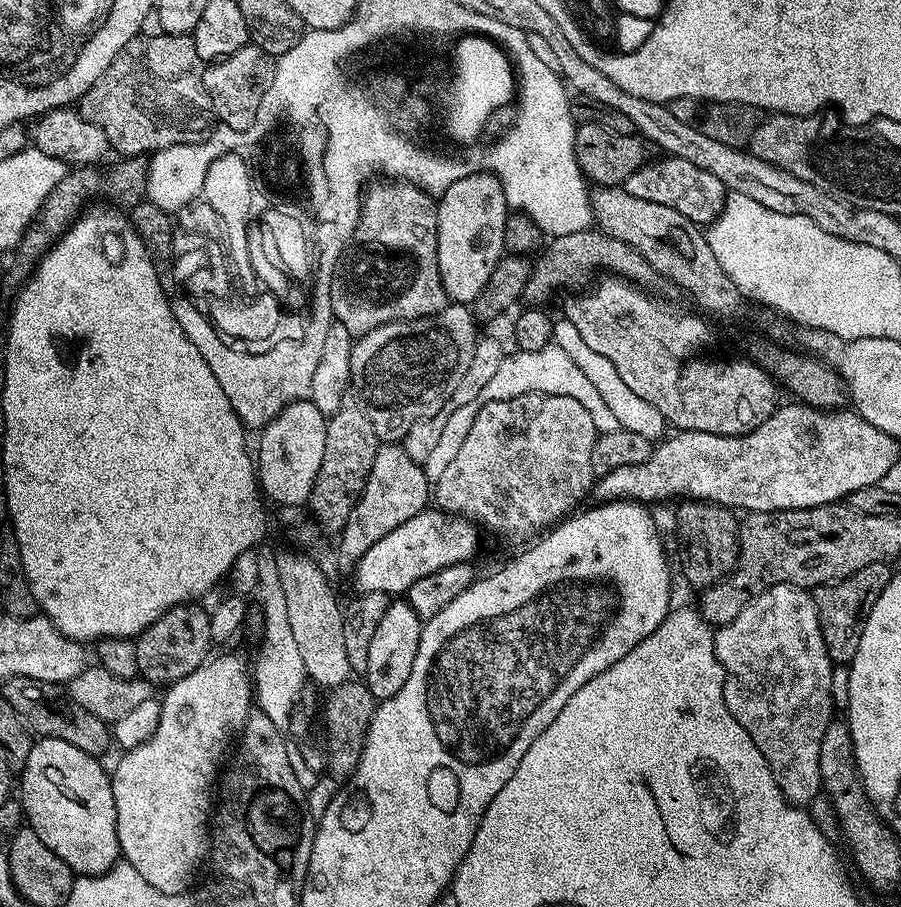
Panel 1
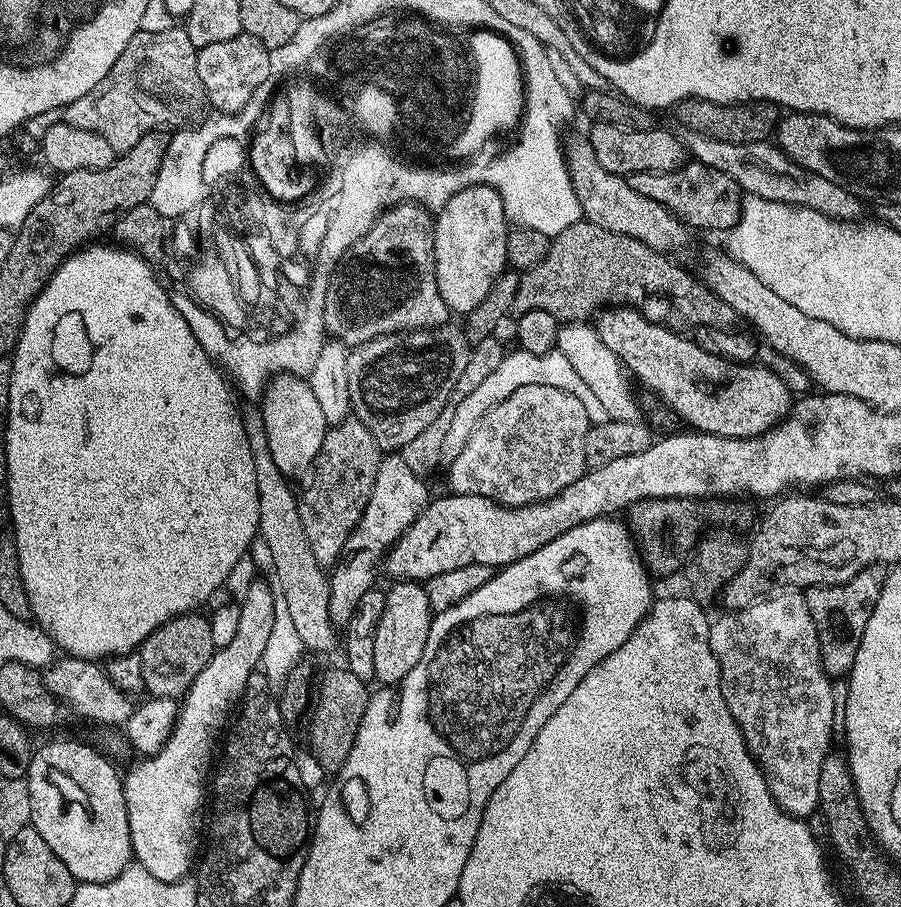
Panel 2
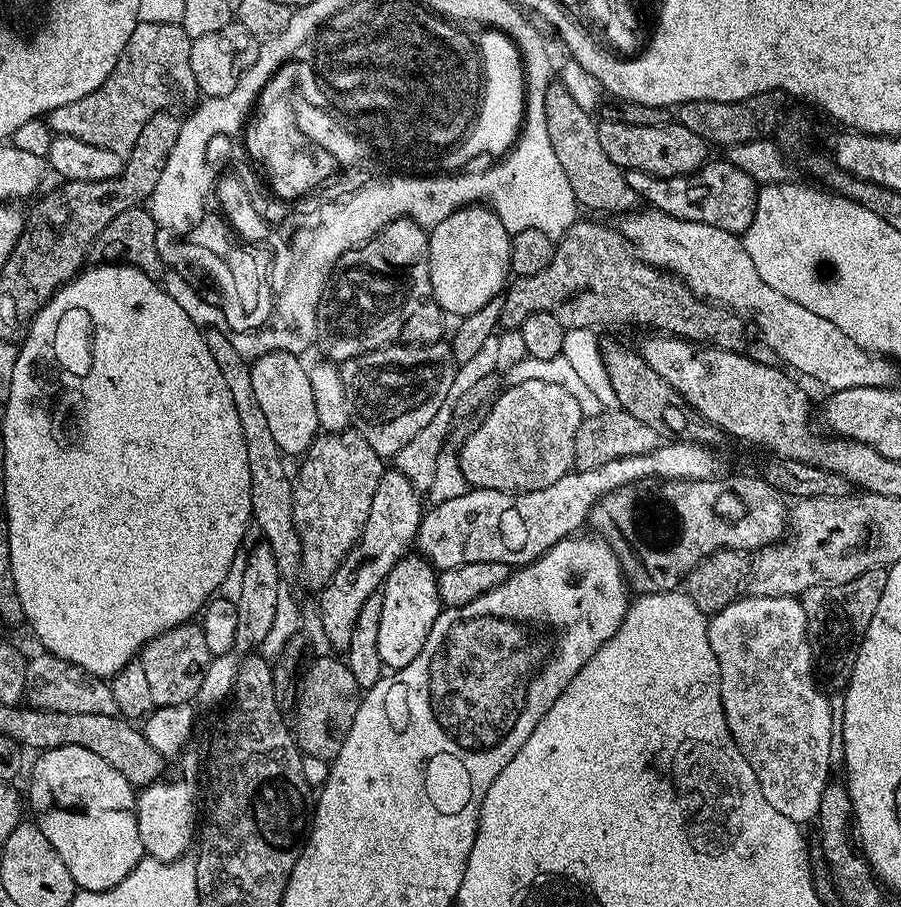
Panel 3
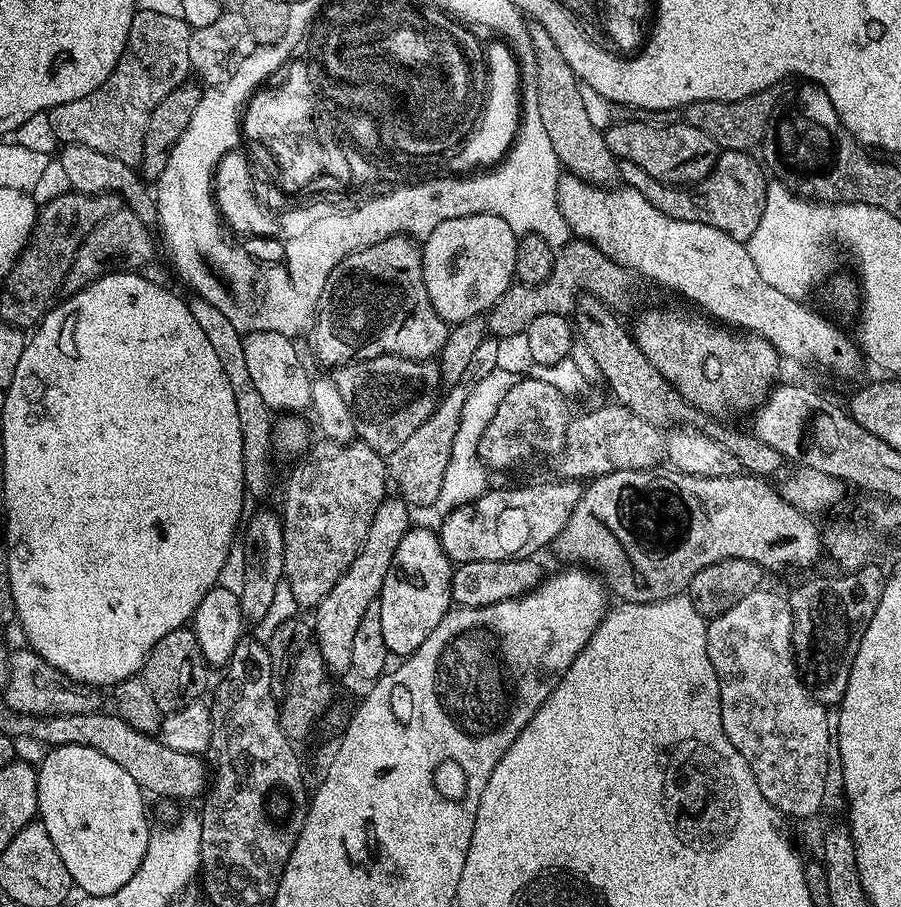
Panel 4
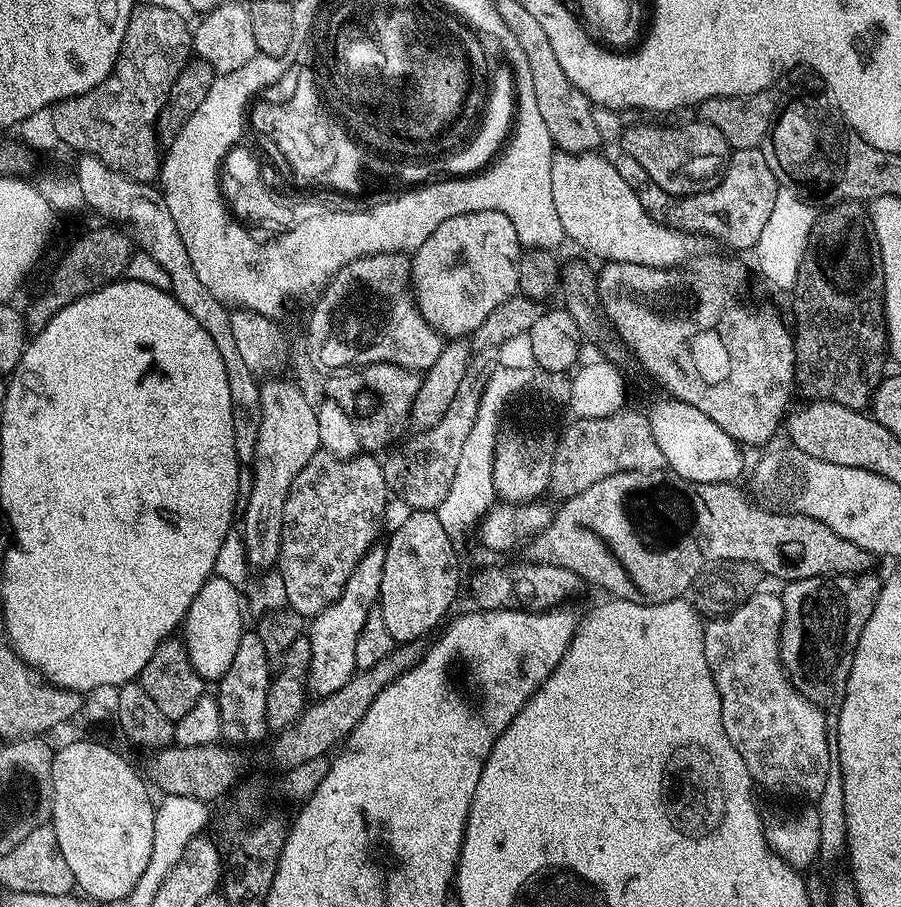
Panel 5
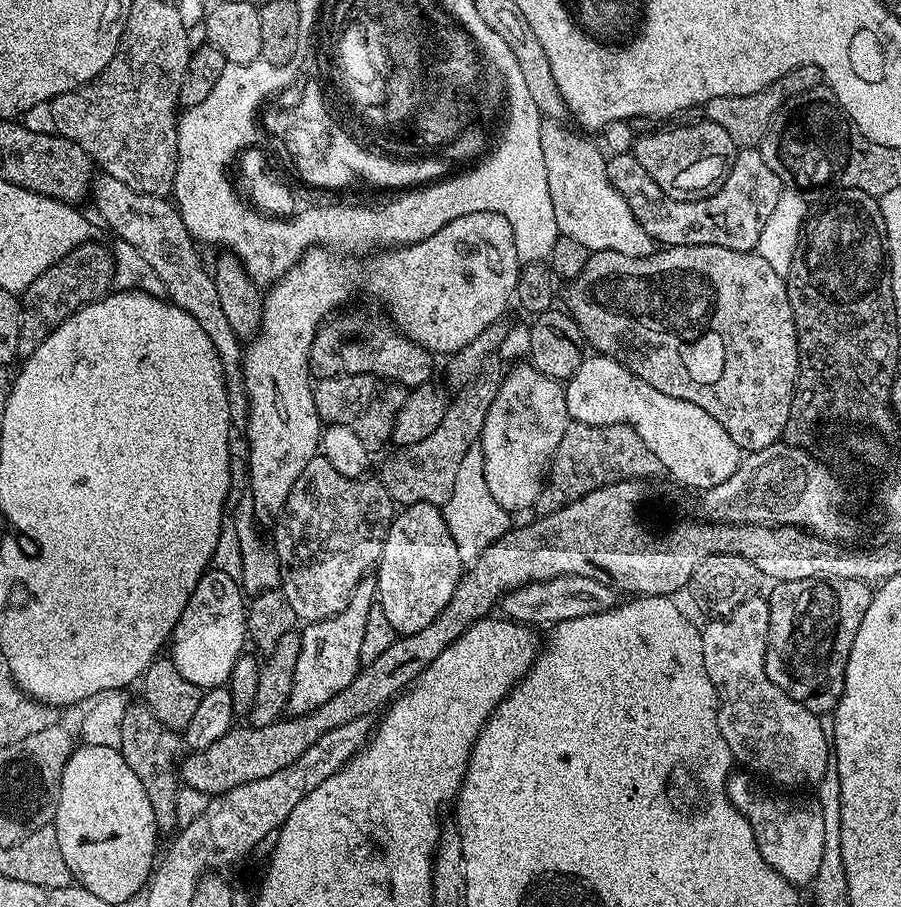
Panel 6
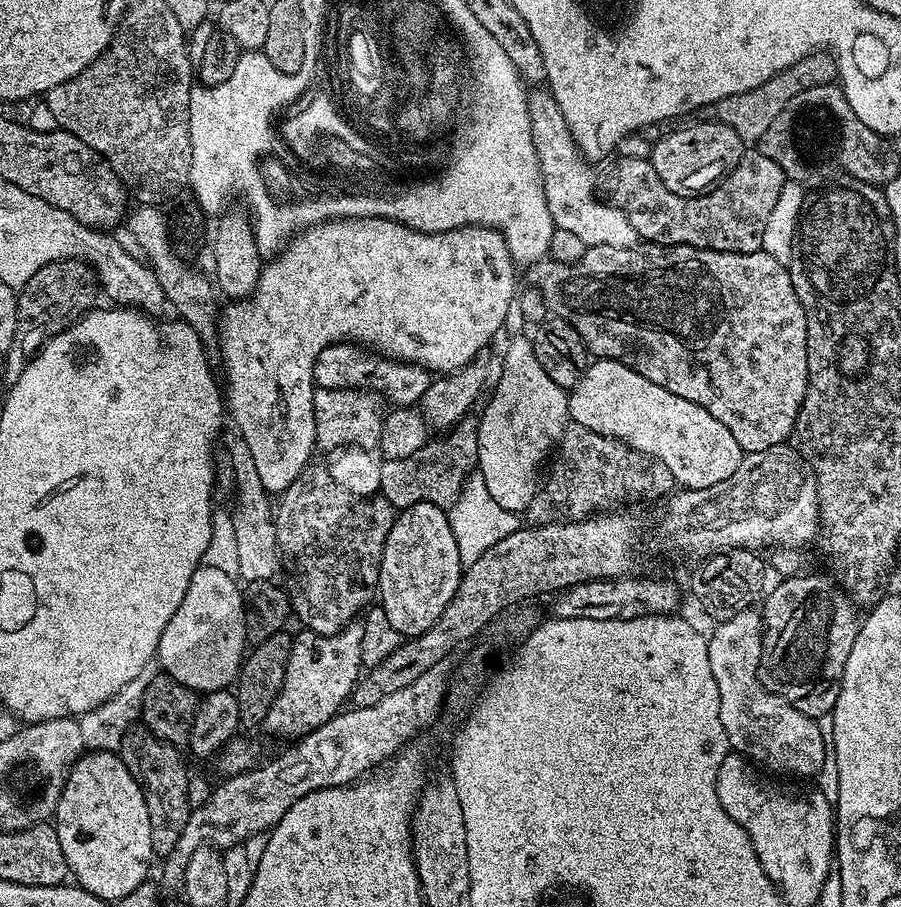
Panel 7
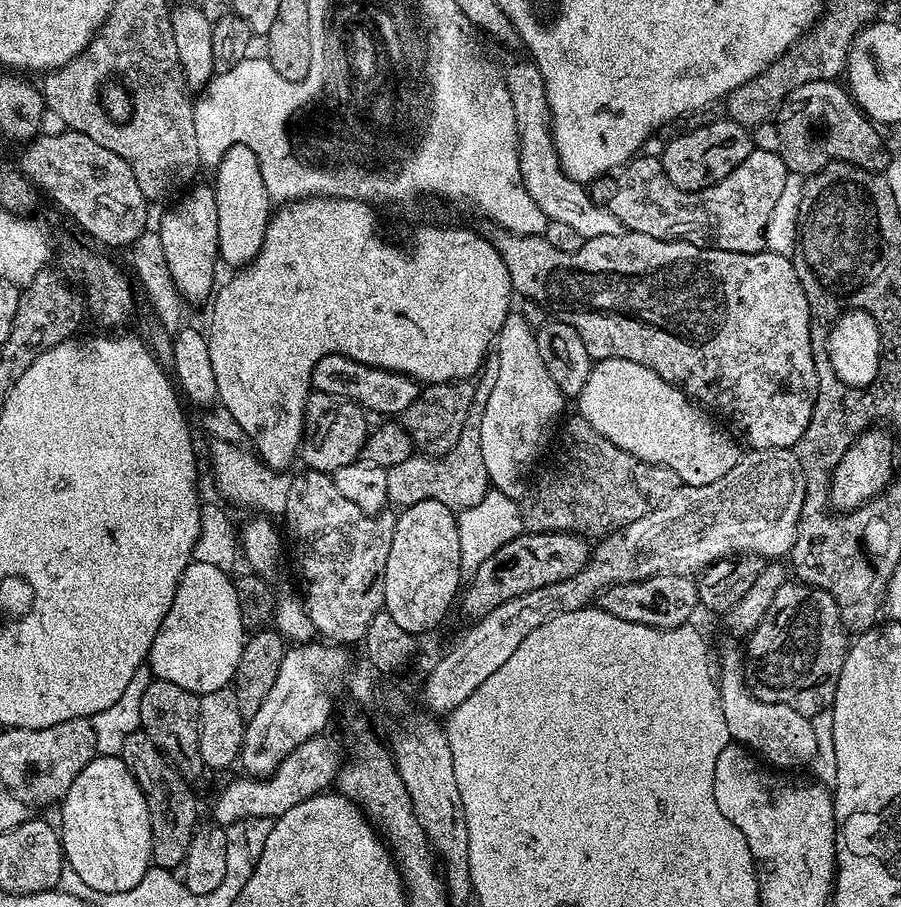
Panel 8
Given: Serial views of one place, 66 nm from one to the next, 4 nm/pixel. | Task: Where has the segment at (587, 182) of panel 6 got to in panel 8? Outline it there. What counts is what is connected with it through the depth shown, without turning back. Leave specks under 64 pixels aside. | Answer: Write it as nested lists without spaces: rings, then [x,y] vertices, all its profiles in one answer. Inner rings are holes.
[[[524,58],[517,64],[510,65],[508,73],[503,73],[502,80],[508,86],[516,115],[516,139],[520,142],[520,173],[538,210],[542,210],[542,214],[549,220],[567,222],[574,230],[578,230],[578,234],[582,234],[585,240],[622,231],[618,218],[614,218],[614,214],[610,214],[606,206],[600,205],[599,208],[588,197],[589,189],[564,173],[564,167],[560,164],[552,141],[552,115],[546,98],[546,82],[538,66],[532,63],[531,59]]]

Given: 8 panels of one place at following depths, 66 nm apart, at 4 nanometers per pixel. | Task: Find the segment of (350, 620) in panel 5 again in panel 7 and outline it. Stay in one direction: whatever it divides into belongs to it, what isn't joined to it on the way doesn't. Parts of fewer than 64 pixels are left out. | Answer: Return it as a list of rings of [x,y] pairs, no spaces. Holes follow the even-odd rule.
[[[363,623],[347,624],[338,634],[323,636],[317,632],[300,630],[295,633],[290,658],[286,662],[286,678],[282,680],[282,690],[274,698],[274,706],[266,714],[262,728],[272,736],[292,736],[299,738],[318,730],[330,718],[334,718],[349,703],[352,689],[362,675],[362,630]]]

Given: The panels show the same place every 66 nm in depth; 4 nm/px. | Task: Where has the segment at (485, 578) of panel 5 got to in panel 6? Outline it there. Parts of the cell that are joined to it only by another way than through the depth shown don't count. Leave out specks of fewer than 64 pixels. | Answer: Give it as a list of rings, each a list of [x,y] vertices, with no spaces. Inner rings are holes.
[[[566,574],[558,578],[527,584],[513,592],[505,592],[498,608],[499,611],[505,612],[501,613],[509,621],[517,624],[555,626],[570,618],[586,618],[586,614],[602,614],[616,607],[617,603],[618,592],[611,584],[603,584],[594,578],[586,578],[578,574]]]

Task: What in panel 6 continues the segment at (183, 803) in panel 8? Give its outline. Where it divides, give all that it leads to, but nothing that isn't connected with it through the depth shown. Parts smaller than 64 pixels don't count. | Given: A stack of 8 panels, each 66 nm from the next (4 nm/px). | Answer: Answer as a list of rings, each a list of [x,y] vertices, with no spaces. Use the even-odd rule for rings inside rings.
[[[143,702],[129,703],[125,718],[122,719],[121,730],[119,750],[122,758],[126,758],[126,766],[130,766],[130,770],[138,774],[142,786],[146,786],[146,798],[150,798],[150,806],[154,806],[157,829],[161,833],[171,833],[178,824],[176,791],[182,786],[178,775],[178,757],[181,755],[180,748],[182,749],[181,733],[175,728],[162,726],[162,722],[154,718],[154,710],[150,710],[150,706]]]

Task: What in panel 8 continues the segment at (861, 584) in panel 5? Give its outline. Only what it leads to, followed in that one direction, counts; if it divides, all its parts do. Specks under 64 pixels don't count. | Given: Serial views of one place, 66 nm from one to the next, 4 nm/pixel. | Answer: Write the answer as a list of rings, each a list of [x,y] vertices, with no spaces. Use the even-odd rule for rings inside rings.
[[[785,582],[746,643],[744,674],[748,689],[758,699],[789,704],[809,718],[831,709],[850,647],[850,632],[842,622],[838,602],[826,589]]]

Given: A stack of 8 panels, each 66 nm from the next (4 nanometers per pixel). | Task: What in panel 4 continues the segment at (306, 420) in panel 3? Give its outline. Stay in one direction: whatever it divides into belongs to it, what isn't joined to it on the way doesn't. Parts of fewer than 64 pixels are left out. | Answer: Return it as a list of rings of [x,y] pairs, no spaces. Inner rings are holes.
[[[279,329],[249,331],[243,337],[243,354],[250,378],[268,408],[274,412],[302,412],[310,406],[312,378],[293,342]]]

